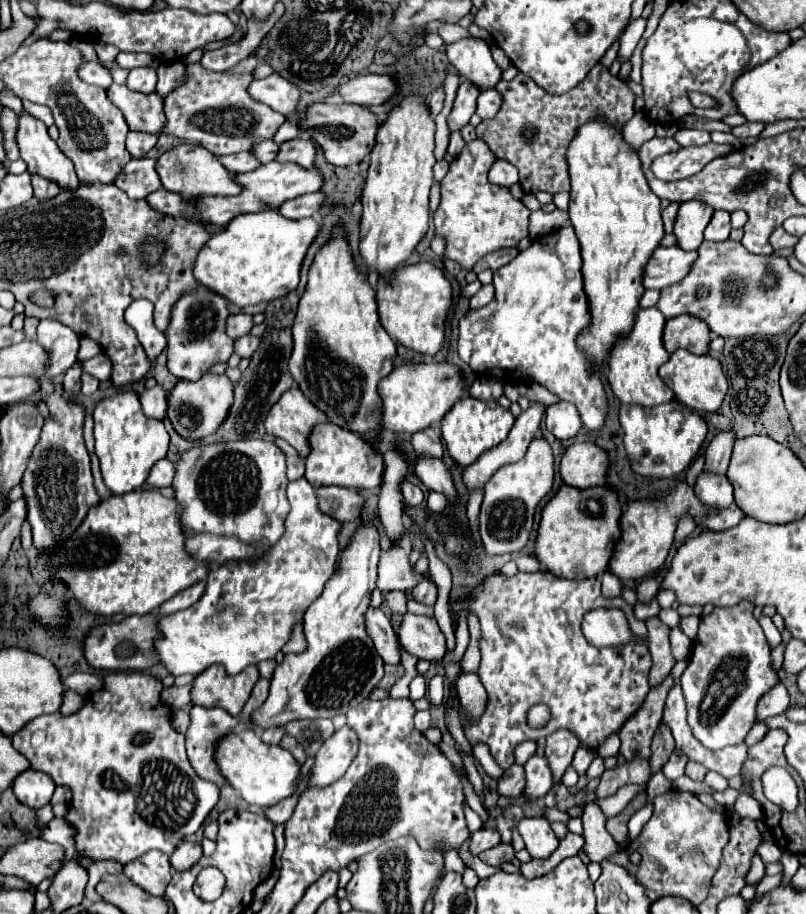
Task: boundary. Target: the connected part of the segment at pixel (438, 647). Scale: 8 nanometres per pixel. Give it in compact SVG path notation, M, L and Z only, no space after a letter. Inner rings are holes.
M405 614L401 620L403 648L423 660L441 660L447 652L445 634L435 618Z

